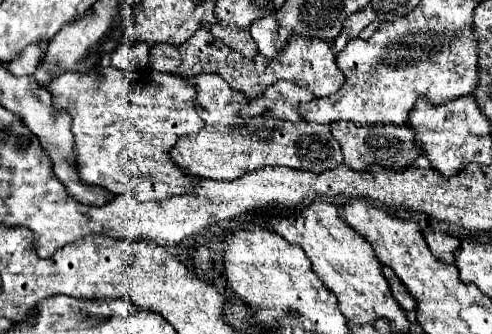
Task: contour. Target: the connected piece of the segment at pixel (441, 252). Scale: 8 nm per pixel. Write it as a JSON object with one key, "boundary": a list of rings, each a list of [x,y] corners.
{"boundary":[[[427,228],[423,234],[425,234],[425,242],[427,242],[429,250],[433,252],[433,256],[437,260],[441,260],[445,264],[453,264],[455,262],[455,252],[461,246],[459,238],[449,236],[445,232],[439,232],[439,230],[431,230],[431,228]]]}

